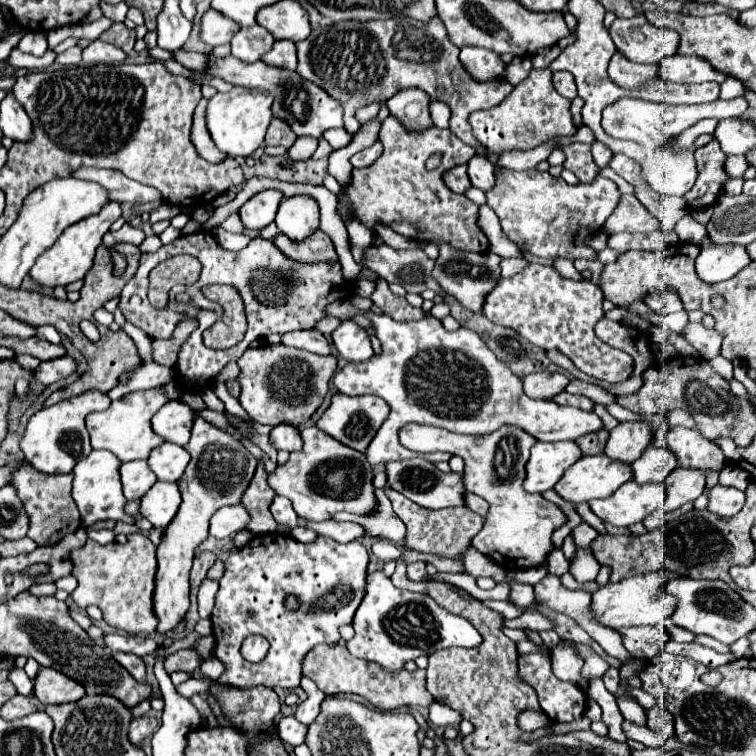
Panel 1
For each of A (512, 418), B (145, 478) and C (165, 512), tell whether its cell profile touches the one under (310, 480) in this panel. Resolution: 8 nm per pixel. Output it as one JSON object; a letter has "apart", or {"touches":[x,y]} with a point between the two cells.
{"A":{"touches":[369,462]},"B":"apart","C":"apart"}

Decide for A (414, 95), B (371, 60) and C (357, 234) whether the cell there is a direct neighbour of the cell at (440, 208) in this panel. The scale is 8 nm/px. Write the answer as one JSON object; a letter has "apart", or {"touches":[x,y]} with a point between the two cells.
{"A":{"touches":[405,129]},"B":{"touches":[462,140]},"C":{"touches":[362,222]}}

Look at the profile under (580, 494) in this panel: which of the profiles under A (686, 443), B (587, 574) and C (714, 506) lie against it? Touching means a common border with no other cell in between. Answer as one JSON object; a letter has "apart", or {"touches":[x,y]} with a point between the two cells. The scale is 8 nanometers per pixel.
{"A":"apart","B":"apart","C":"apart"}

